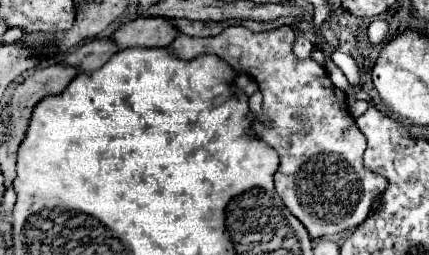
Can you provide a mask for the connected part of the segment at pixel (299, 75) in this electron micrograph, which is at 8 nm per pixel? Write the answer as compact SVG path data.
M231 25L231 27L223 29L223 31L221 31L219 35L215 35L215 37L189 37L189 35L177 35L177 37L173 39L173 43L171 43L169 47L165 47L165 49L167 49L171 55L181 57L181 59L195 59L197 55L203 55L203 53L217 55L217 57L221 57L235 73L247 73L247 75L251 75L251 77L257 81L259 91L263 93L261 113L269 119L269 125L265 125L265 123L259 121L259 119L253 119L251 129L259 135L261 141L265 141L269 147L273 147L273 149L279 153L279 169L277 169L277 173L275 173L275 189L277 189L281 201L283 201L285 207L305 225L305 229L309 231L309 237L311 237L311 239L319 239L319 237L329 237L329 235L335 235L335 233L341 233L341 231L345 231L345 229L353 229L353 227L361 225L361 223L367 219L367 215L371 213L371 203L373 203L373 199L385 191L387 179L381 177L381 175L369 173L369 171L363 167L363 163L361 163L361 157L363 157L363 151L365 151L365 147L367 147L367 141L365 141L365 137L359 133L359 129L357 129L357 125L355 125L355 121L353 121L353 117L351 117L351 113L349 113L349 109L347 109L347 95L331 83L327 71L325 71L319 63L315 63L311 57L309 57L309 59L299 59L299 57L293 55L293 51L291 51L293 39L295 39L295 33L293 33L291 27L279 27L279 29L273 29L273 31L255 33L255 31L247 29L247 27Z

